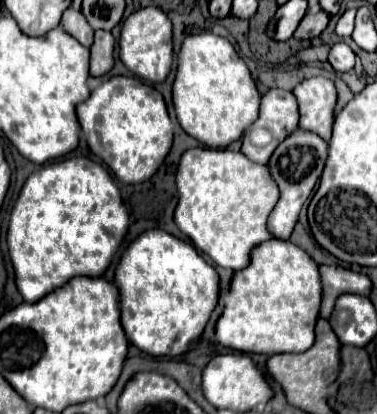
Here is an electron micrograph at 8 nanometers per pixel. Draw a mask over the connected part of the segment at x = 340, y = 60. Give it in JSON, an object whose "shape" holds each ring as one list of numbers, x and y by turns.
{"shape":[[334,43,330,53,328,53,328,63,338,71,338,73,344,73,344,71,350,71,354,67,354,51,344,43]]}

